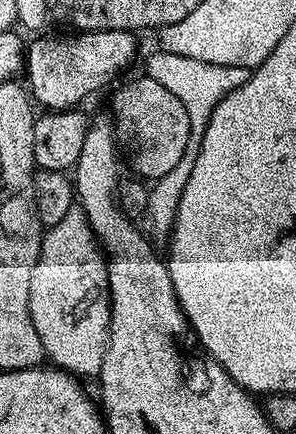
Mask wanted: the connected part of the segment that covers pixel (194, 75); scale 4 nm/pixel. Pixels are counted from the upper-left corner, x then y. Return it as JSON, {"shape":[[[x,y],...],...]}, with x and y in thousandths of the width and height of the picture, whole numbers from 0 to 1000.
{"shape":[[[554,113],[527,115],[493,138],[490,173],[527,184],[554,203],[571,205],[618,237],[635,258],[642,276],[642,309],[632,327],[622,359],[608,373],[561,401],[551,410],[530,412],[507,429],[507,459],[493,493],[547,493],[551,541],[584,537],[591,516],[591,493],[601,486],[605,461],[618,438],[645,406],[649,387],[659,382],[659,369],[672,355],[676,332],[686,327],[686,309],[696,302],[703,276],[713,272],[726,244],[767,210],[791,207],[797,200],[821,198],[841,184],[848,159],[834,152],[791,150],[716,150],[696,141],[652,138],[649,131],[605,129],[595,122],[568,122]]]}

